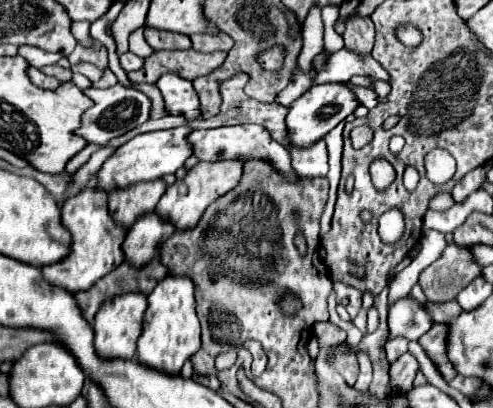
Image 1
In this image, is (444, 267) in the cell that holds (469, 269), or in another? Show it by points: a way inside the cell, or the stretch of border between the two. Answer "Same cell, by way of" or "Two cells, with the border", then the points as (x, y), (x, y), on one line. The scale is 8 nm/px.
Same cell, by way of (456, 275)

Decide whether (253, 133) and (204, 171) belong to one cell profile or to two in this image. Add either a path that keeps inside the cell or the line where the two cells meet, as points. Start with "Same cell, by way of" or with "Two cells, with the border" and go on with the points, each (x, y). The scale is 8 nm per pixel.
Two cells, with the border (199, 161), (218, 162), (221, 160), (233, 159), (243, 161), (244, 163)

